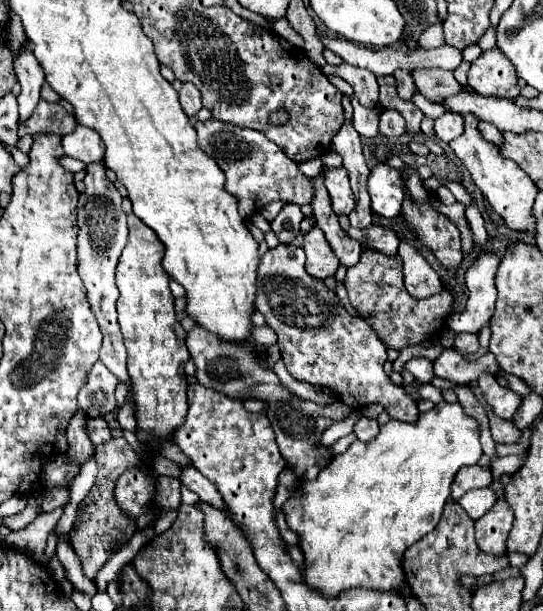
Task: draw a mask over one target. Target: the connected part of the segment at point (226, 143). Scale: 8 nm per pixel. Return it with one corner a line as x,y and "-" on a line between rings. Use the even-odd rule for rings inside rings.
219,119
197,121
197,143
199,147
217,161
221,171
225,173
225,191
237,199
237,209
243,219
255,215
271,201
291,201
297,205
307,205
315,197
313,179
305,177
297,163
293,163
281,147
269,141
261,131
237,127
231,123
223,123

